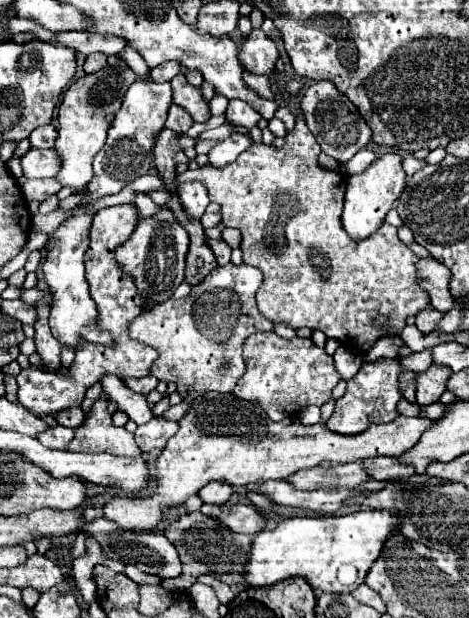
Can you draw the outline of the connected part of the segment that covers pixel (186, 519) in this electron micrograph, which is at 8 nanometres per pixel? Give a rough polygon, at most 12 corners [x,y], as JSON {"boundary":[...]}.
{"boundary":[[201,511],[163,529],[183,573],[161,581],[189,591],[199,575],[243,583],[251,535]]}

